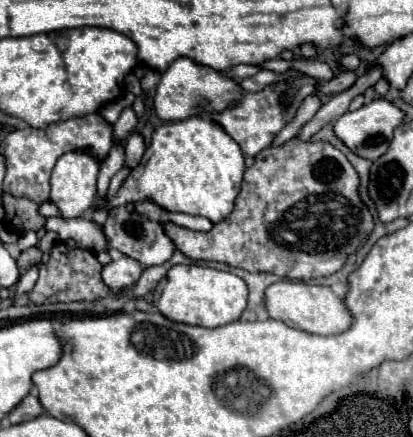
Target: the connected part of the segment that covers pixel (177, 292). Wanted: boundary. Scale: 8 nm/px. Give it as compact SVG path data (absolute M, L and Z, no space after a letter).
M202 265L170 267L154 291L154 305L166 319L202 327L220 327L240 319L242 311L246 309L246 301L248 287L238 275Z

